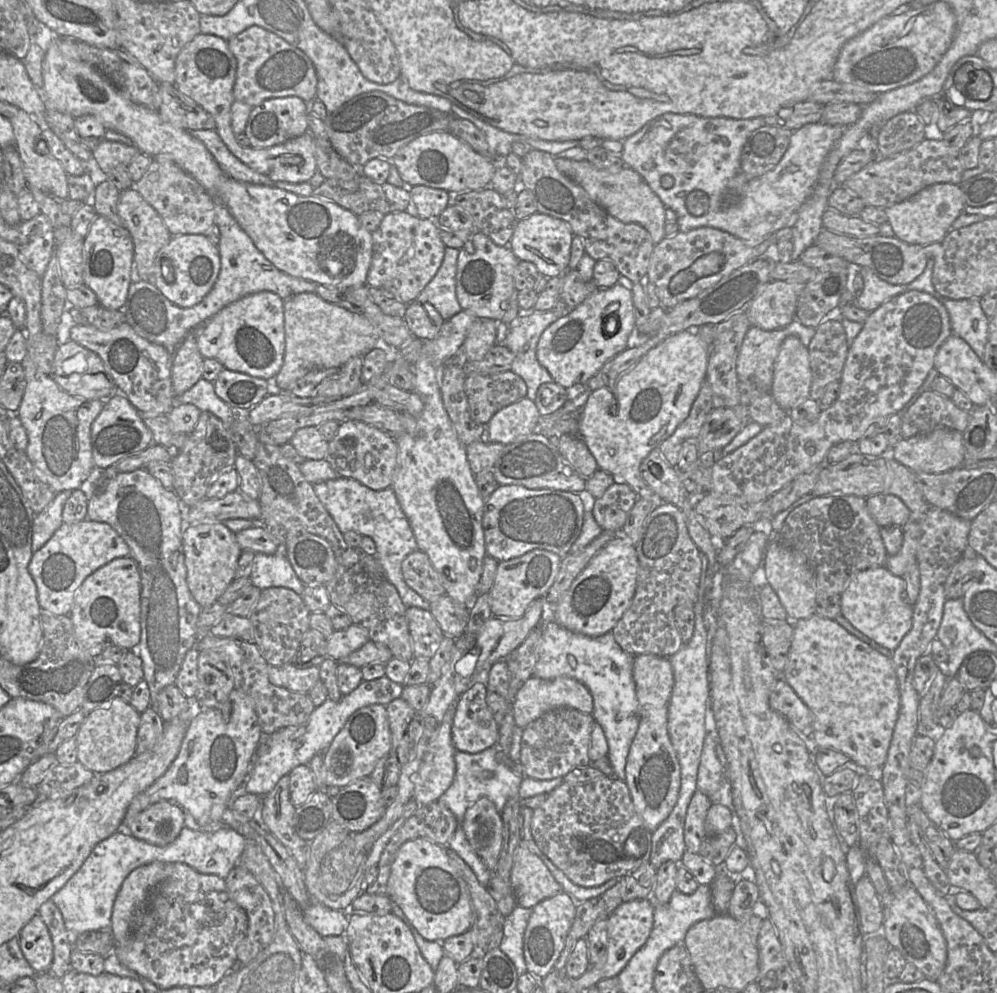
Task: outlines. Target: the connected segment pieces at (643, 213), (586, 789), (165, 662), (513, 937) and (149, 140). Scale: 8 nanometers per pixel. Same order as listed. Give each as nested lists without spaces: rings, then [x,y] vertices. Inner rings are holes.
[[[555,157],[557,169],[579,184],[601,208],[623,223],[642,226],[656,245],[665,236],[665,209],[660,198],[652,191],[643,177],[635,170],[624,167],[618,172],[599,169],[587,160],[574,161]]]
[[[602,778],[586,783],[563,782],[533,811],[531,833],[539,849],[574,883],[596,887],[612,878],[621,878],[645,862],[649,862],[652,833],[637,813],[625,781]]]
[[[139,468],[131,472],[121,472],[116,474],[113,478],[108,479],[105,482],[105,490],[101,493],[95,493],[90,499],[88,503],[88,513],[87,518],[93,521],[106,522],[110,524],[119,535],[125,540],[130,548],[130,555],[135,559],[139,566],[139,571],[141,575],[141,639],[138,644],[138,656],[141,657],[143,661],[143,672],[144,672],[144,680],[148,684],[148,688],[150,691],[150,706],[157,712],[157,696],[161,692],[163,688],[168,685],[174,684],[176,677],[180,671],[182,666],[184,657],[188,650],[192,647],[196,646],[196,643],[199,639],[204,638],[206,635],[210,634],[210,628],[199,628],[198,627],[198,616],[201,611],[200,604],[194,599],[192,596],[190,589],[187,584],[187,568],[185,565],[185,555],[183,551],[183,543],[182,543],[182,535],[183,531],[190,525],[186,524],[182,520],[181,511],[179,508],[179,497],[175,493],[173,489],[165,488],[162,483],[152,476],[146,469]]]
[[[517,904],[511,914],[504,919],[503,938],[499,948],[514,963],[518,975],[527,972],[523,941],[531,913],[532,909]]]
[[[53,38],[49,43],[47,42],[47,49],[45,51],[45,56],[42,62],[42,75],[43,75],[43,87],[41,89],[42,96],[45,101],[47,110],[56,110],[61,113],[69,114],[74,118],[83,115],[93,115],[95,116],[104,128],[116,131],[127,137],[129,137],[133,145],[139,150],[140,153],[145,154],[151,158],[170,158],[174,161],[179,167],[191,175],[197,182],[214,198],[221,200],[226,207],[228,208],[231,215],[234,217],[239,226],[246,232],[246,234],[251,238],[254,245],[259,249],[259,251],[279,270],[285,272],[288,275],[302,278],[308,281],[312,281],[324,286],[360,286],[366,284],[367,274],[371,264],[372,258],[372,235],[366,230],[360,223],[359,217],[352,213],[351,211],[344,209],[337,203],[328,200],[321,199],[315,196],[300,196],[279,188],[269,187],[265,185],[252,184],[247,182],[237,181],[233,178],[228,177],[223,173],[211,153],[205,147],[205,145],[198,139],[196,139],[189,131],[176,128],[169,123],[164,122],[157,111],[148,109],[144,106],[133,103],[124,93],[115,88],[107,79],[102,77],[92,66],[83,61],[77,61],[73,58],[68,58],[63,55],[60,51],[58,45],[58,38]]]

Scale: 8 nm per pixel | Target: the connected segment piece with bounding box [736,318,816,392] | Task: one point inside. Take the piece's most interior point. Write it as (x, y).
(755, 363)

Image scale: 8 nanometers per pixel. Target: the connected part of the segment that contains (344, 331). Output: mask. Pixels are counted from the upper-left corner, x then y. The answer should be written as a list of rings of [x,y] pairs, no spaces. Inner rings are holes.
[[[304,292],[284,300],[285,353],[283,365],[278,372],[276,382],[282,391],[287,391],[292,383],[308,372],[341,366],[350,358],[362,357],[368,351],[382,343],[373,325],[362,315],[351,312],[341,306],[323,300],[315,292]]]

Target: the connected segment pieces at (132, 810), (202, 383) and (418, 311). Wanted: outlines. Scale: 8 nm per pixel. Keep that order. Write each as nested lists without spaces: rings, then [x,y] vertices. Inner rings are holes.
[[[234,688],[229,694],[229,700],[232,709],[228,721],[224,721],[219,708],[196,711],[172,764],[128,805],[122,821],[124,828],[139,812],[161,800],[178,804],[203,831],[214,832],[226,826],[221,823],[221,817],[227,802],[234,791],[245,785],[264,737],[253,699]]]
[[[200,378],[189,390],[176,396],[175,403],[193,404],[201,412],[211,412],[223,422],[229,432],[231,431],[235,409],[217,396],[214,382]]]
[[[417,300],[407,304],[404,321],[412,335],[422,340],[434,339],[445,322],[434,306]]]

